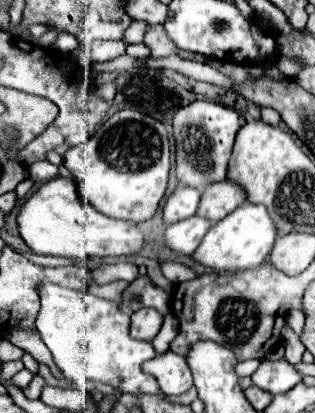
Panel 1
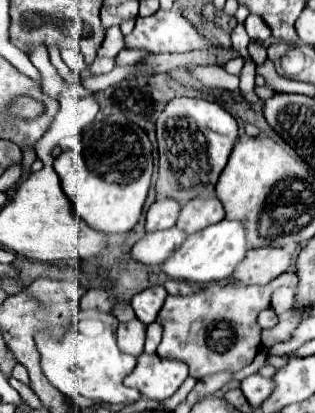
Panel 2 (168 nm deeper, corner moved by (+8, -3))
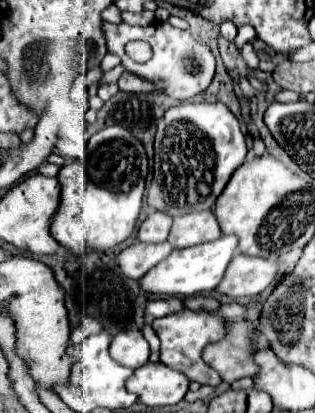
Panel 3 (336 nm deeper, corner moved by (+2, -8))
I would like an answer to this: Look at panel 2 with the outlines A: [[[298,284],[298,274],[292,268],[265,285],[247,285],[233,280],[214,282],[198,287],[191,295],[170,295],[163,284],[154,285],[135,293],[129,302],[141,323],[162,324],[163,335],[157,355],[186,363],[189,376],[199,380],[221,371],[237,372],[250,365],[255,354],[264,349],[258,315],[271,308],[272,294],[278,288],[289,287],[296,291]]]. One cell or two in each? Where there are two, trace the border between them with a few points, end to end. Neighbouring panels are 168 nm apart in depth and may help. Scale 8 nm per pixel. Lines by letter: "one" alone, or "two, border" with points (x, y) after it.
A: two, border (168, 293), (155, 318), (156, 321)

